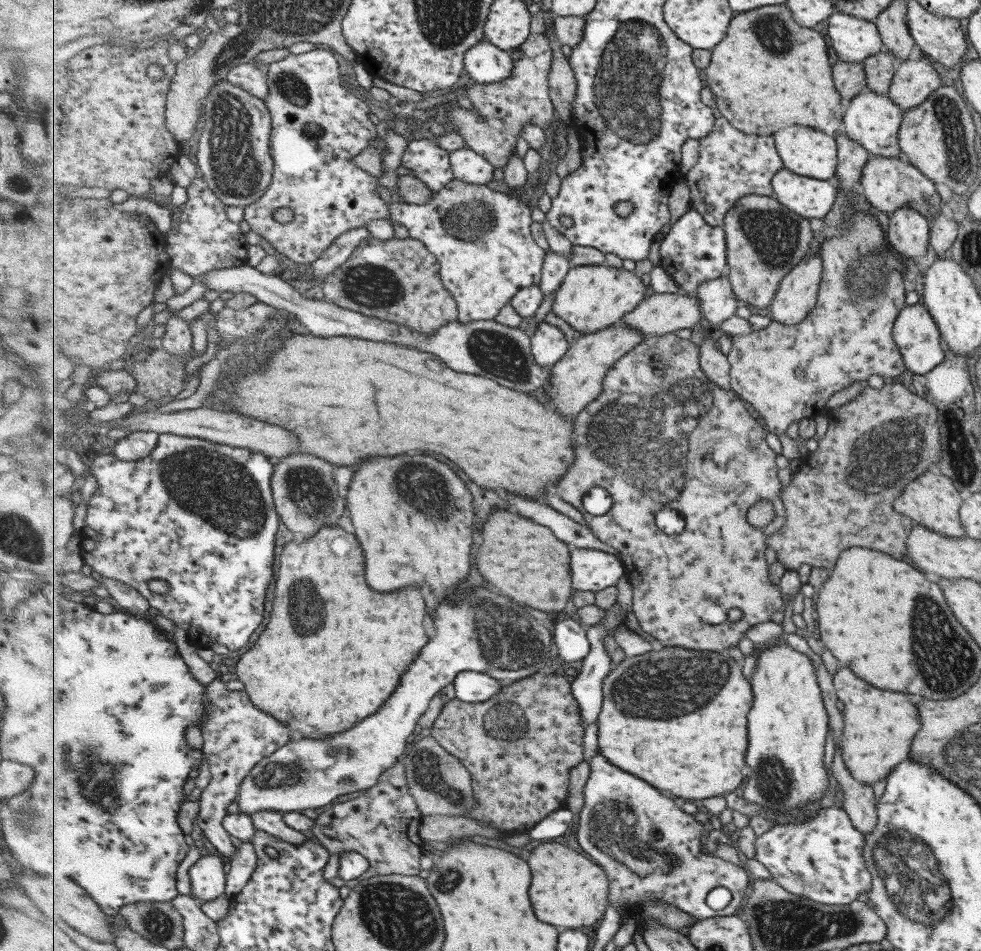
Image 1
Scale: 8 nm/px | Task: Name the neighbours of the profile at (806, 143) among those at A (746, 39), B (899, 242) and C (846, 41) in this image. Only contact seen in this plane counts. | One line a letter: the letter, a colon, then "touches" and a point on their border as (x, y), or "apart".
A: touches (804, 125)
B: apart
C: apart

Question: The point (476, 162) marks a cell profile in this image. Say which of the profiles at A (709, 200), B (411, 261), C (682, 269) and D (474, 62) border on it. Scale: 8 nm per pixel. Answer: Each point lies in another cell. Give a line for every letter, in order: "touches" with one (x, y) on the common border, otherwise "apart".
A: apart
B: apart
C: apart
D: apart

